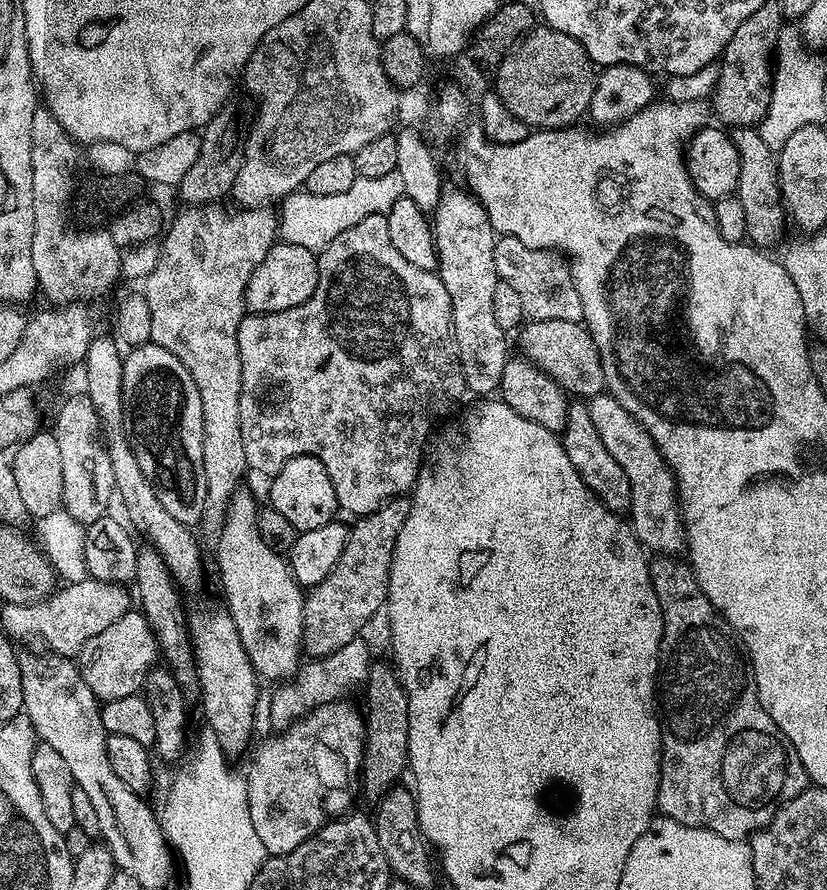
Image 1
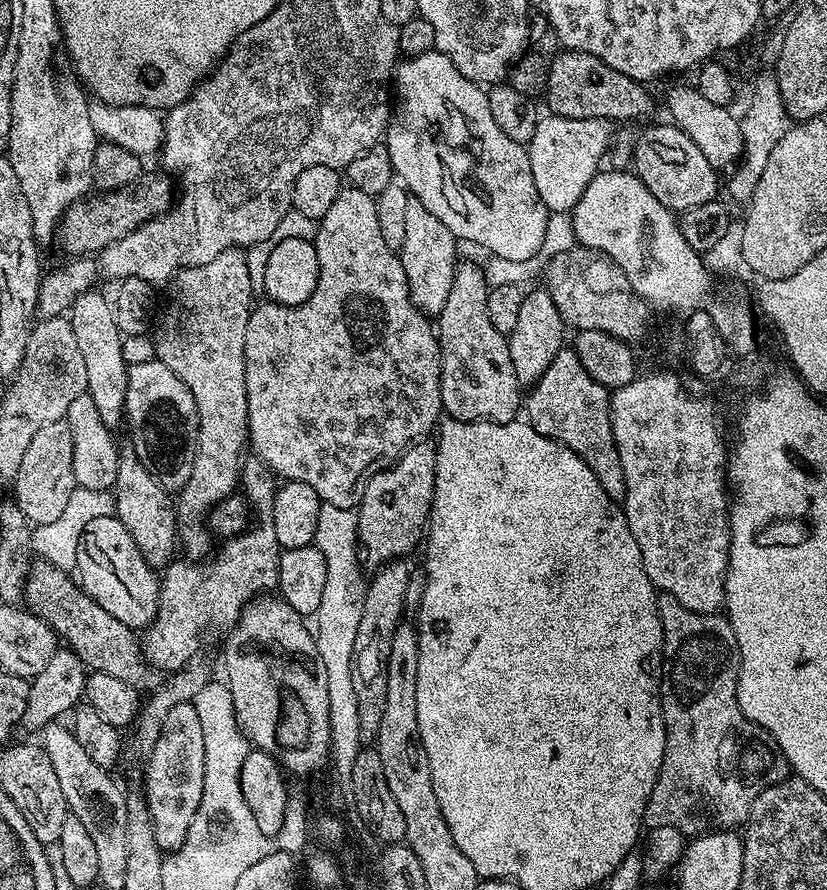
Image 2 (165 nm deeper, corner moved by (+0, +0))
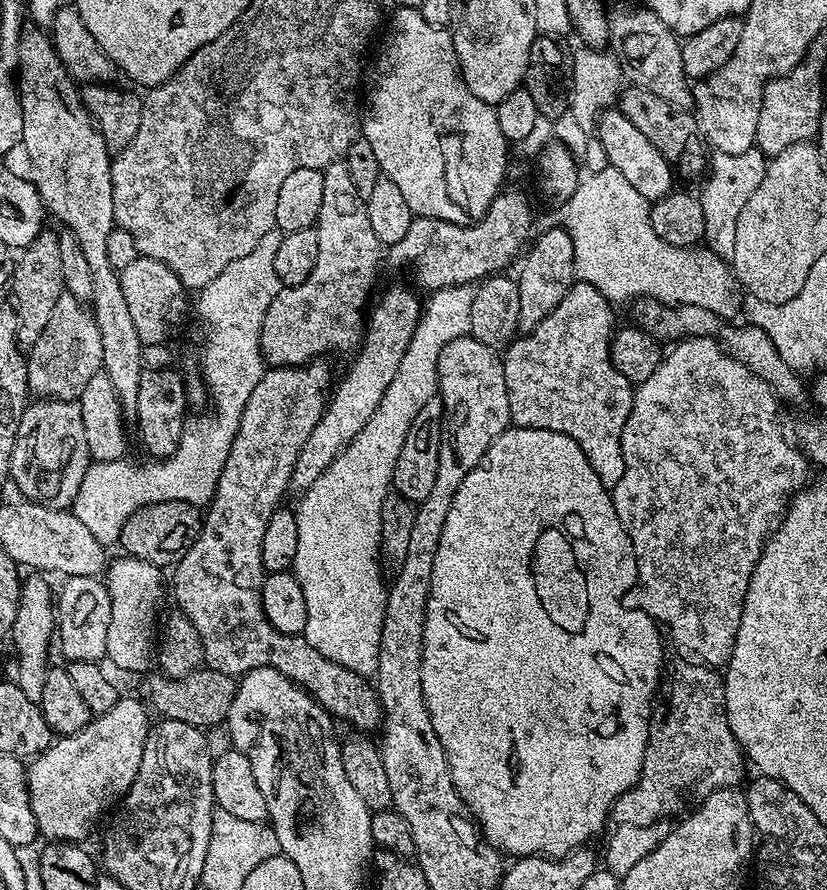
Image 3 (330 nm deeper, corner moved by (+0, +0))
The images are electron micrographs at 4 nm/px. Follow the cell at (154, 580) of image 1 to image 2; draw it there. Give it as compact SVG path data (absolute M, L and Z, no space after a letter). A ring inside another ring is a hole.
M131 446L121 447L114 489L114 515L129 530L142 558L157 570L167 569L178 552L178 517L173 497L168 496L171 496L169 489L162 487L158 478L142 466L136 451Z

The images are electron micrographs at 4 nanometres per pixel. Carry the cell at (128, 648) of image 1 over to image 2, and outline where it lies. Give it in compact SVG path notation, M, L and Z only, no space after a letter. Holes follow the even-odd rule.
M248 458L240 474L240 484L254 513L254 526L240 536L225 539L224 549L207 562L176 558L163 573L156 619L142 636L144 659L161 673L171 674L192 663L201 655L200 647L211 632L231 630L240 621L245 604L267 593L264 592L267 588L277 587L282 555L272 521L277 481L262 461Z

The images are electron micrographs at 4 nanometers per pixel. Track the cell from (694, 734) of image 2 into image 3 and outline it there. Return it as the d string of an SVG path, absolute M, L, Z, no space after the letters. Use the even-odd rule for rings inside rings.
M676 662L669 672L667 669L662 700L663 696L664 704L657 703L653 707L652 718L648 722L648 741L640 780L614 802L610 817L613 825L650 826L660 820L673 818L672 816L679 817L695 809L719 788L737 787L741 783L739 780L744 776L746 757L730 730L728 715L724 713L724 677L717 669L707 668L705 664Z

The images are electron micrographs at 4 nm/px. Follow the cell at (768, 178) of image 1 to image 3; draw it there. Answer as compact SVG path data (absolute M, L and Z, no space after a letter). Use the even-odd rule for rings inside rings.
M647 10L620 12L608 25L610 48L618 54L623 79L633 88L645 88L666 102L687 109L692 104L690 81L682 70L681 37L672 31L658 14ZM620 52L620 54L618 53Z

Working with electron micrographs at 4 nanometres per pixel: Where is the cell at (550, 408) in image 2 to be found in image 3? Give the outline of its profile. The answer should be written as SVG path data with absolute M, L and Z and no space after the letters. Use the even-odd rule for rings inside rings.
M573 282L562 302L531 332L517 335L502 356L512 424L574 438L609 490L622 482L622 430L630 418L634 391L612 361L612 308L594 286Z

